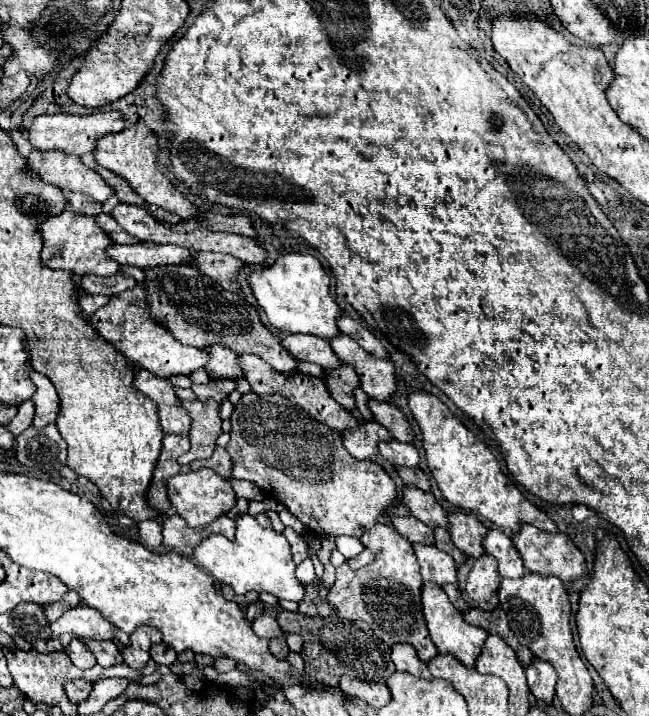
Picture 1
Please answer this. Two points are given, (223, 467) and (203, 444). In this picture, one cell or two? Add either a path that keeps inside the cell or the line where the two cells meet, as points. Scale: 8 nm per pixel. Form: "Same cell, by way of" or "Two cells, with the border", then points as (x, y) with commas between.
Two cells, with the border (189, 464), (193, 461), (205, 460), (206, 458), (212, 456), (217, 445)

